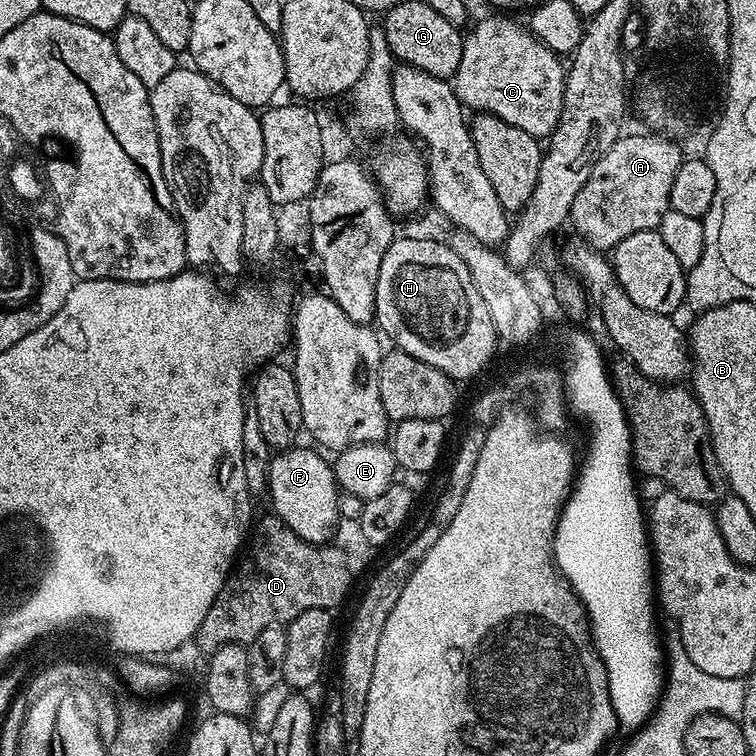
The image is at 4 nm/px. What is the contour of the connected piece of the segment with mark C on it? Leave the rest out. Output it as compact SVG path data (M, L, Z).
M492 14L476 25L471 25L472 33L464 36L462 46L462 62L458 62L458 70L454 77L456 96L465 109L477 113L489 112L502 122L510 122L510 126L518 126L518 130L526 130L526 134L537 138L551 136L558 126L558 118L564 105L565 65L560 65L561 57L551 52L533 32L528 31L523 23L515 24L504 14Z

